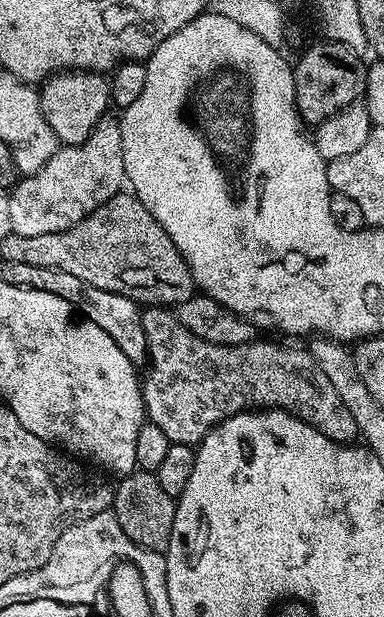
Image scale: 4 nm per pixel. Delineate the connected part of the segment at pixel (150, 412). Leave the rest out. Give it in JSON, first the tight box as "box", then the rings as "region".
{"box":[142,306,360,447],"region":[[[148,306],[142,313],[142,328],[146,332],[148,378],[143,379],[144,412],[147,421],[158,424],[166,432],[169,443],[181,442],[195,447],[215,426],[230,416],[245,410],[285,410],[287,414],[298,416],[298,420],[310,423],[322,436],[335,442],[352,444],[360,438],[354,415],[346,408],[346,403],[338,397],[338,391],[322,368],[313,360],[306,348],[279,346],[276,342],[253,340],[237,346],[212,344],[188,331],[179,322],[171,309],[163,306]]]}

